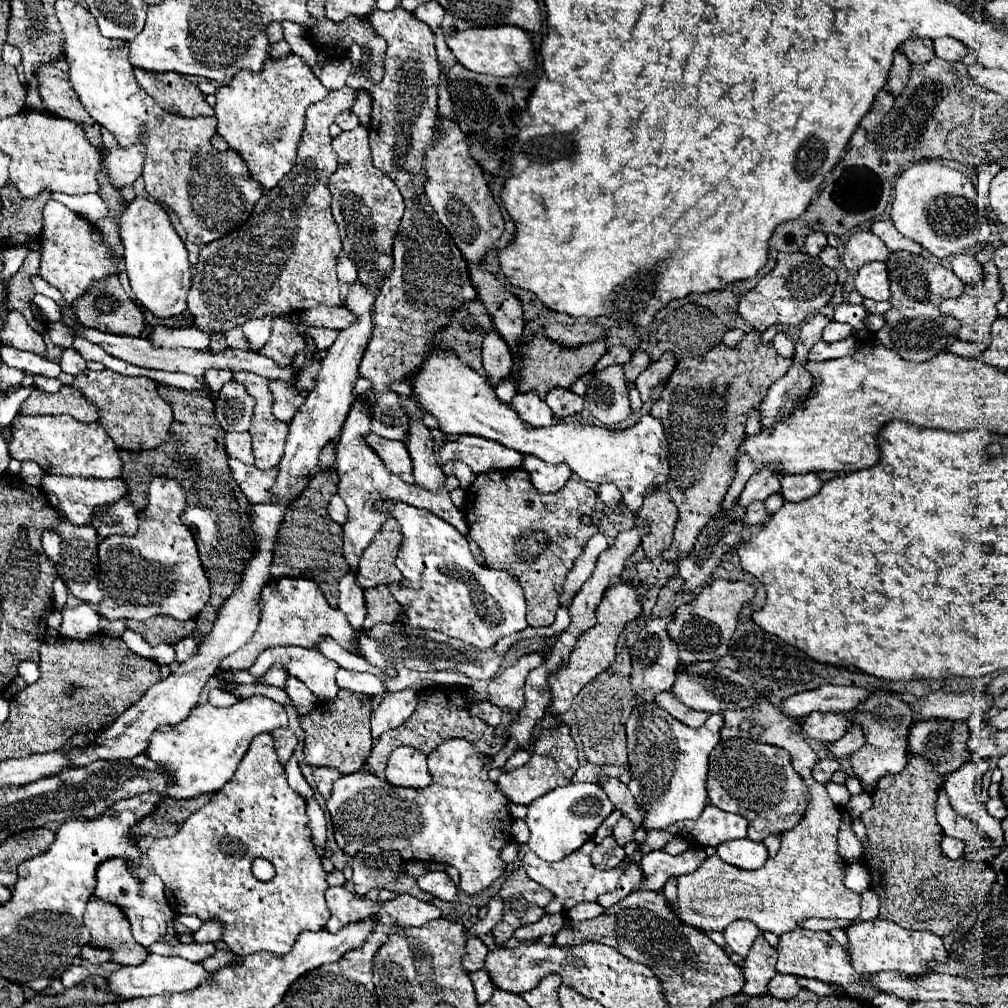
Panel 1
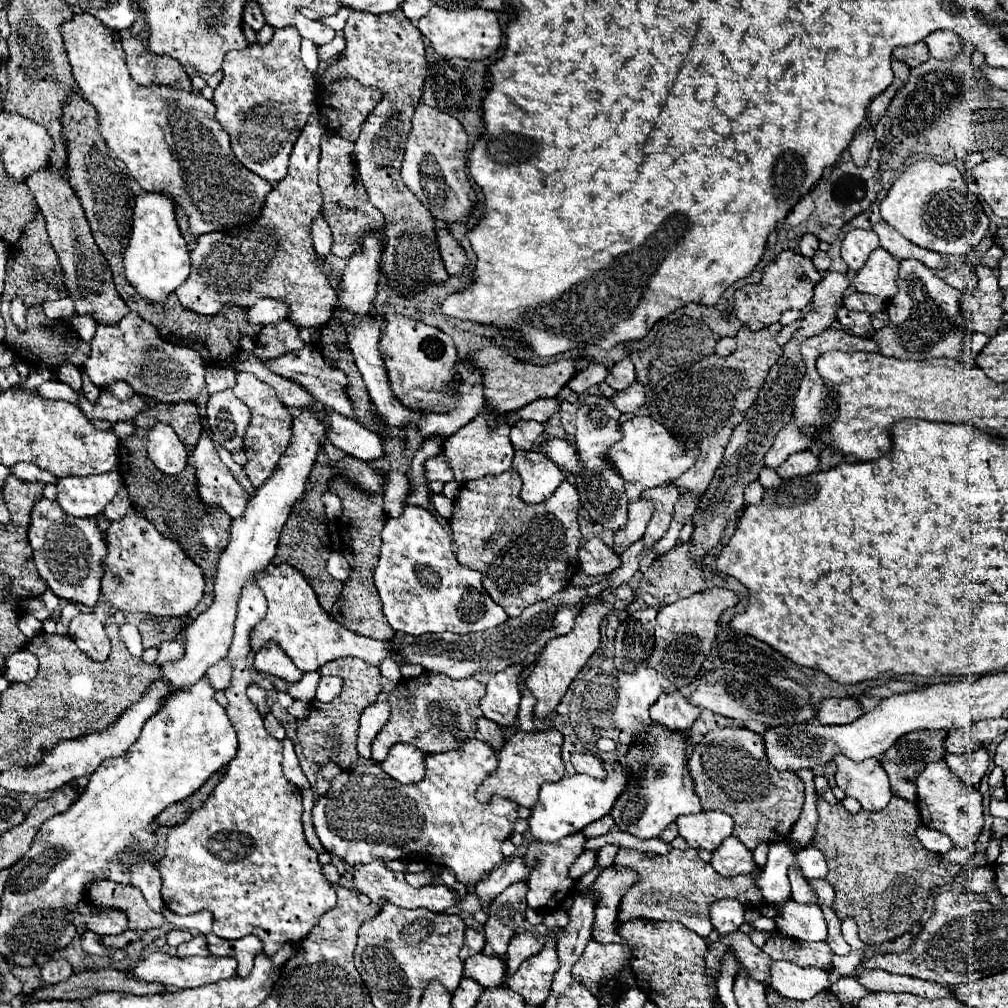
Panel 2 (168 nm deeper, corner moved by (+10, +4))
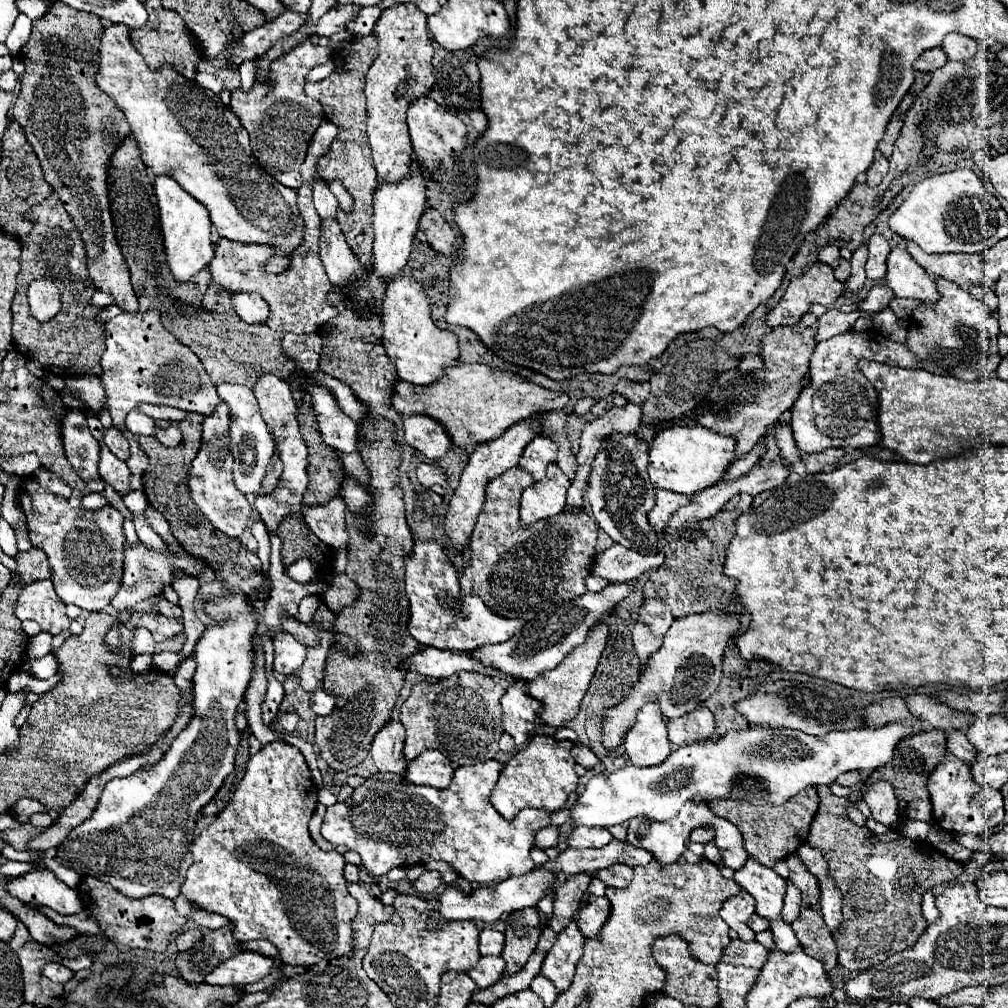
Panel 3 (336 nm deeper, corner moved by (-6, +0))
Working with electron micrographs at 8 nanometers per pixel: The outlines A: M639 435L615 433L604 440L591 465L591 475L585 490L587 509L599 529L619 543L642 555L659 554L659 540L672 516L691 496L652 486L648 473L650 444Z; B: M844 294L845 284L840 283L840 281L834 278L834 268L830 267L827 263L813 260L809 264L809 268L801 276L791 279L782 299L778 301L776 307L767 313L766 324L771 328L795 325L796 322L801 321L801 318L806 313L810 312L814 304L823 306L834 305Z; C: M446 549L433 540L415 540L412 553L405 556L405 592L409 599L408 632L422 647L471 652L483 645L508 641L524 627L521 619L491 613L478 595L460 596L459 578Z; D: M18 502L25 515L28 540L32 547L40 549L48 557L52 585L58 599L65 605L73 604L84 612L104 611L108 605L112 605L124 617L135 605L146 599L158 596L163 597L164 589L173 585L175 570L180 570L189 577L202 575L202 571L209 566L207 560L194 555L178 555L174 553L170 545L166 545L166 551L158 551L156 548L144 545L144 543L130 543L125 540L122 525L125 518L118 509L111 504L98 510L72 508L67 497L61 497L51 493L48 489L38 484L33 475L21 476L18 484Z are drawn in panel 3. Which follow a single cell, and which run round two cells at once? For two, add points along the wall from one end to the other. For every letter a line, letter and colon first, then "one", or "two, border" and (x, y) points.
A: two, border (655, 488), (655, 500), (647, 513), (647, 519), (649, 524), (660, 535)
B: one
C: one
D: two, border (125, 540), (122, 551), (122, 577), (117, 593), (109, 601), (110, 604)

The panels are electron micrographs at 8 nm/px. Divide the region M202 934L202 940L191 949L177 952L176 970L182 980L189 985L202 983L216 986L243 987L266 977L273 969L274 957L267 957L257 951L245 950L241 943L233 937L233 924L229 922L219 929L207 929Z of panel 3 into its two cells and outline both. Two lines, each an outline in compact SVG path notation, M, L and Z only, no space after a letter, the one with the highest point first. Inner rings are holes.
M229 922L219 929L207 929L202 940L191 949L177 952L176 970L189 985L205 983L205 977L215 967L233 955L244 952L241 943L233 937L233 924Z
M244 950L214 968L206 984L216 986L243 987L266 977L273 969L274 957L267 957L257 951Z

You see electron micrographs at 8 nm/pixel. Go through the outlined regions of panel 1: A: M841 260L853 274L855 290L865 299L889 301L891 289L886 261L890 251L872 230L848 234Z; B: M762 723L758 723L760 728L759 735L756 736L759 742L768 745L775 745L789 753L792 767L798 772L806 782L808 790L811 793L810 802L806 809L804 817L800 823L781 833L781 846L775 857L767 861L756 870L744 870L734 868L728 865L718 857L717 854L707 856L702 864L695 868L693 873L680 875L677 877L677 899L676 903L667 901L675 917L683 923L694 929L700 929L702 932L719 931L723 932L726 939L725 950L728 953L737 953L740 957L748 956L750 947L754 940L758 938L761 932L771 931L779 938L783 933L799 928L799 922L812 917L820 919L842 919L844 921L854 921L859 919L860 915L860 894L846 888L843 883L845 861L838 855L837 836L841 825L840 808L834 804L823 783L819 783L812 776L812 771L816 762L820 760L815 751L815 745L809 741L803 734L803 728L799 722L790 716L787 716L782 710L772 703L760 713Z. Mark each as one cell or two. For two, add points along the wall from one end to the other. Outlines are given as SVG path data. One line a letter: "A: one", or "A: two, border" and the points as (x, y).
A: two, border (885, 262), (881, 260), (866, 262), (852, 273)
B: two, border (722, 931), (733, 920), (744, 917), (749, 918), (760, 932)

